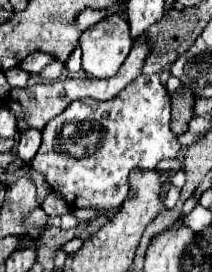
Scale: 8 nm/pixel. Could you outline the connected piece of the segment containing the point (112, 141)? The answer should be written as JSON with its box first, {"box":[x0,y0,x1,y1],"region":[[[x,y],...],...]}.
{"box":[30,74,180,210],"region":[[[140,74],[136,80],[132,80],[132,82],[130,82],[116,98],[112,98],[112,100],[108,100],[108,102],[96,102],[96,100],[90,100],[90,98],[86,98],[86,100],[76,100],[76,102],[72,102],[72,104],[68,106],[68,110],[64,110],[64,114],[58,114],[56,118],[52,118],[52,122],[48,122],[46,130],[42,132],[42,146],[40,146],[38,154],[34,156],[34,160],[32,160],[30,164],[32,164],[34,170],[38,170],[38,172],[46,178],[46,182],[52,186],[52,190],[54,190],[56,194],[62,194],[62,196],[66,198],[66,202],[68,202],[72,208],[98,208],[98,210],[108,208],[108,210],[112,210],[112,208],[118,208],[118,206],[124,202],[124,198],[128,196],[128,192],[130,192],[130,172],[132,172],[134,168],[140,168],[140,170],[154,170],[160,160],[164,160],[164,158],[176,158],[176,156],[178,156],[180,144],[178,144],[176,136],[174,136],[172,130],[170,130],[170,118],[172,118],[172,116],[170,116],[170,94],[168,94],[168,90],[160,84],[158,74],[152,74],[152,76]]]}

